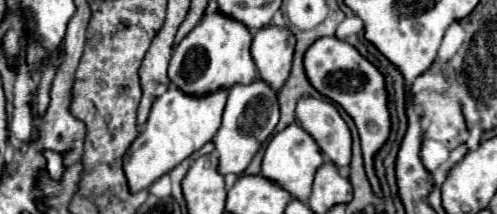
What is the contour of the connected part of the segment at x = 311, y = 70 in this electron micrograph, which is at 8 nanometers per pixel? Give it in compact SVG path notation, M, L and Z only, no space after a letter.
M322 37L318 39L318 43L314 43L314 47L310 47L310 51L306 51L306 75L310 75L310 83L314 83L314 87L322 95L342 105L344 111L354 119L360 133L367 177L374 194L382 197L380 181L374 169L374 157L384 147L392 131L390 109L388 109L388 89L386 89L384 75L378 71L378 67L374 67L368 59L364 59L354 45L338 37Z

